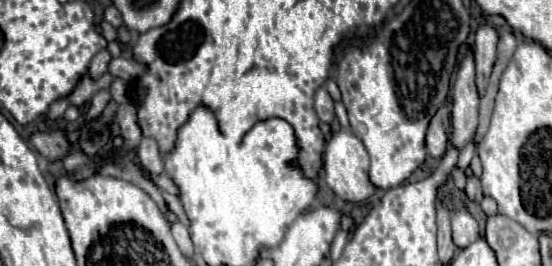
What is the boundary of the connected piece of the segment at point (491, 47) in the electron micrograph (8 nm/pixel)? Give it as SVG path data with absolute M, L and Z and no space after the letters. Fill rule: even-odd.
M486 24L476 32L476 46L474 46L474 60L476 60L476 88L480 98L486 92L486 82L490 78L494 58L496 58L496 42L498 34L496 30Z

